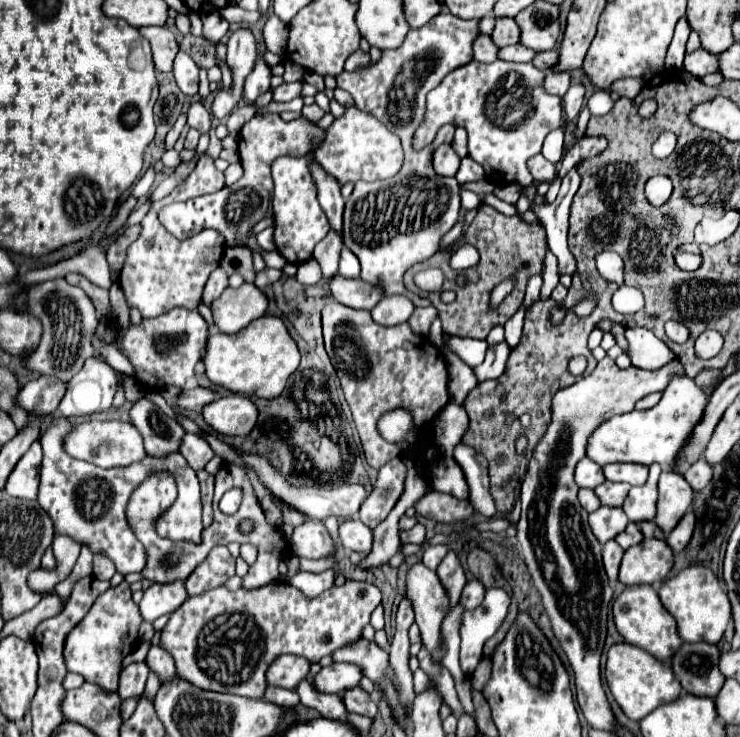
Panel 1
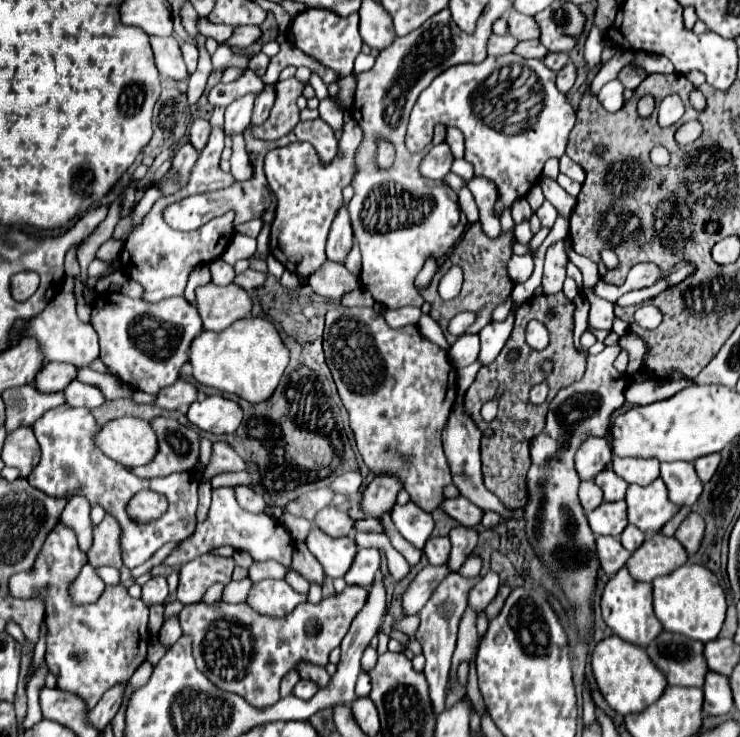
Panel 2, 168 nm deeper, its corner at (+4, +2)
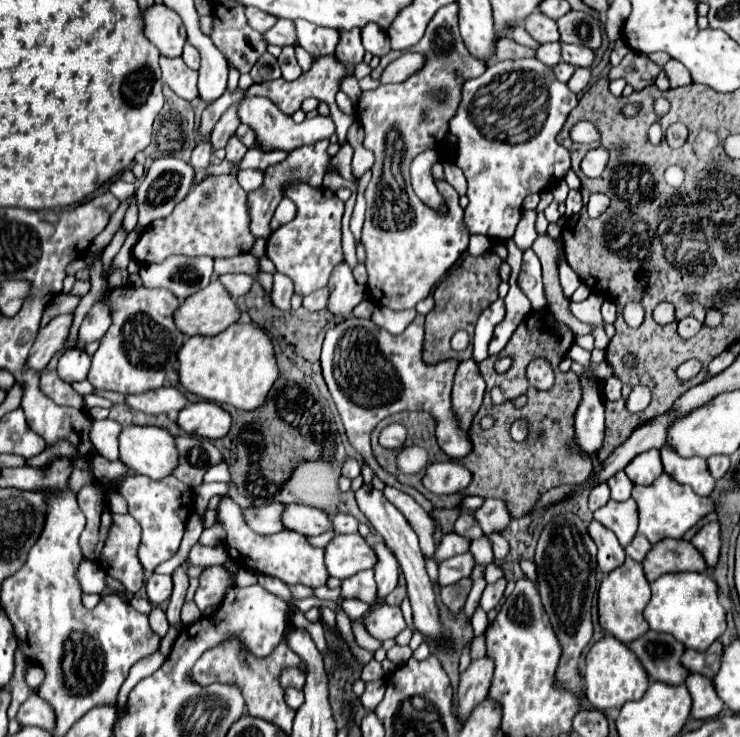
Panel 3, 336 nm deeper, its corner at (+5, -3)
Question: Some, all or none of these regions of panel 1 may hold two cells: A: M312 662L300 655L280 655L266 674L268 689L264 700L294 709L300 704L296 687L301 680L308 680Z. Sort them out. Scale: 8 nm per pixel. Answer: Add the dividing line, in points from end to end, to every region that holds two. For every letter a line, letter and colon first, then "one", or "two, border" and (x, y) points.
A: two, border (268, 686), (276, 685), (295, 690)

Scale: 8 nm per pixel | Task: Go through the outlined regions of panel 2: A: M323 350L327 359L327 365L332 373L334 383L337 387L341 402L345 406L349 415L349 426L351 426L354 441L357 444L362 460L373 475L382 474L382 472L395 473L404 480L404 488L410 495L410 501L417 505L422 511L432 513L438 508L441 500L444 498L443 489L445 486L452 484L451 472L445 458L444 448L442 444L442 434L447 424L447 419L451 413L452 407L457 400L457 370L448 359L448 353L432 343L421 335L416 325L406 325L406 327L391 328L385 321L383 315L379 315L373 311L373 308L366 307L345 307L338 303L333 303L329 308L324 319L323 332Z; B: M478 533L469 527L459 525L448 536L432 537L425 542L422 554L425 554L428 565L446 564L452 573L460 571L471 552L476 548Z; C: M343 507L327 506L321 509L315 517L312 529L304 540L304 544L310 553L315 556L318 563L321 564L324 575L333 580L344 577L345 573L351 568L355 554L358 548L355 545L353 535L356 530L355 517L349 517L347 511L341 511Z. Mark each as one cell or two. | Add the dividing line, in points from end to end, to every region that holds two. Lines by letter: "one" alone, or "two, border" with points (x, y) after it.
A: one
B: two, border (448, 536), (450, 548), (446, 564)
C: two, border (313, 525), (318, 526), (325, 533), (334, 537), (352, 536)

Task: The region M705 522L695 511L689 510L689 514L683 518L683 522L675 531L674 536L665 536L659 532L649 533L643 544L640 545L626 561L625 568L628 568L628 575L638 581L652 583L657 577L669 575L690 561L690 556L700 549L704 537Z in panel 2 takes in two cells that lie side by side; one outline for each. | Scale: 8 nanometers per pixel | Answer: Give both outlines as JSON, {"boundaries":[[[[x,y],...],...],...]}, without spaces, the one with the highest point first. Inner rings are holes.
{"boundaries":[[[[691,509],[689,510],[689,514],[683,518],[683,522],[675,531],[674,536],[681,543],[682,547],[684,547],[685,552],[689,556],[693,556],[700,549],[704,531],[705,522],[703,518]]],[[[659,532],[649,533],[626,561],[628,575],[638,581],[652,583],[657,577],[669,575],[690,561],[681,543],[675,536],[665,536]]]]}

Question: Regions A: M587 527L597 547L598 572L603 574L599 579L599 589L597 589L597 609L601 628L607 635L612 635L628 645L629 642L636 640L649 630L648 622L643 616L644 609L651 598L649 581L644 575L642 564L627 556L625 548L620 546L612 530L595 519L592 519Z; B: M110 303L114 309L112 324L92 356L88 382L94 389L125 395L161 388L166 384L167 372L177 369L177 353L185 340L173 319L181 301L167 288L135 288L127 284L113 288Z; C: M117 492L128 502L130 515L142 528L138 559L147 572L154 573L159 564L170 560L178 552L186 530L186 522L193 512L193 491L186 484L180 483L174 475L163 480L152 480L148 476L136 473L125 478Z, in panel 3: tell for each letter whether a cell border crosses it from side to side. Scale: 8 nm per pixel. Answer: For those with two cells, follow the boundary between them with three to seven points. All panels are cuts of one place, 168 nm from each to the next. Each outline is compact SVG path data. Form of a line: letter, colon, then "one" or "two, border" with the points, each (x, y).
A: two, border (626, 554), (624, 561), (620, 565), (603, 575)
B: one
C: one

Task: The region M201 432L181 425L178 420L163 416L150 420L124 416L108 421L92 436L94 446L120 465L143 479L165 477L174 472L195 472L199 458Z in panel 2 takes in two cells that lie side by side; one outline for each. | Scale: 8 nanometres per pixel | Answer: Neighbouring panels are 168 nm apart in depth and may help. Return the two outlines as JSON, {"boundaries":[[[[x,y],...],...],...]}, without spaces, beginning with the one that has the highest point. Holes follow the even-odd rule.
{"boundaries":[[[[124,416],[108,421],[92,436],[94,446],[127,468],[146,465],[157,453],[157,436],[149,420]]],[[[152,417],[149,423],[157,436],[157,453],[149,463],[130,471],[143,479],[165,477],[174,472],[195,472],[202,433],[181,425],[174,418]]]]}

